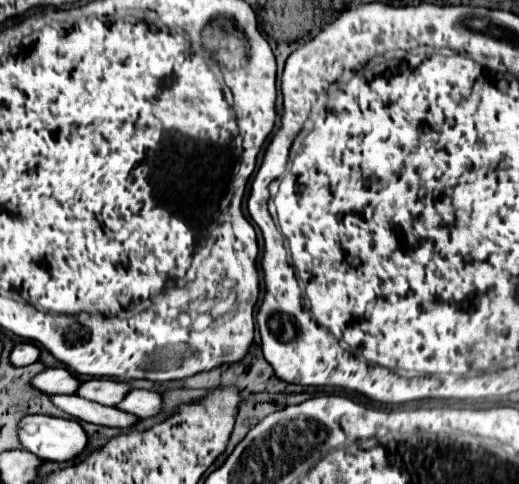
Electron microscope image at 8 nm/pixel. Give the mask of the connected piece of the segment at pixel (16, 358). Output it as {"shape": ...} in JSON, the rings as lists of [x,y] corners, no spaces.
{"shape":[[[30,342],[16,344],[10,354],[10,362],[14,366],[28,366],[28,364],[34,364],[38,358],[40,358],[40,350],[36,344],[30,344]]]}

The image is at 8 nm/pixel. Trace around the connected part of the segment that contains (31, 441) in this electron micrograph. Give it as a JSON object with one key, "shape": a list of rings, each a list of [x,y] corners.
{"shape":[[[42,414],[24,418],[18,434],[24,450],[52,462],[72,460],[80,456],[88,444],[88,436],[76,420]]]}

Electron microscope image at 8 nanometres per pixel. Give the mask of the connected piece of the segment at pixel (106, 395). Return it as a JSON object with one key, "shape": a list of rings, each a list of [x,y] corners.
{"shape":[[[92,378],[92,380],[82,382],[78,396],[88,398],[98,404],[104,404],[104,406],[118,406],[128,396],[130,390],[132,390],[132,386],[128,382]]]}

